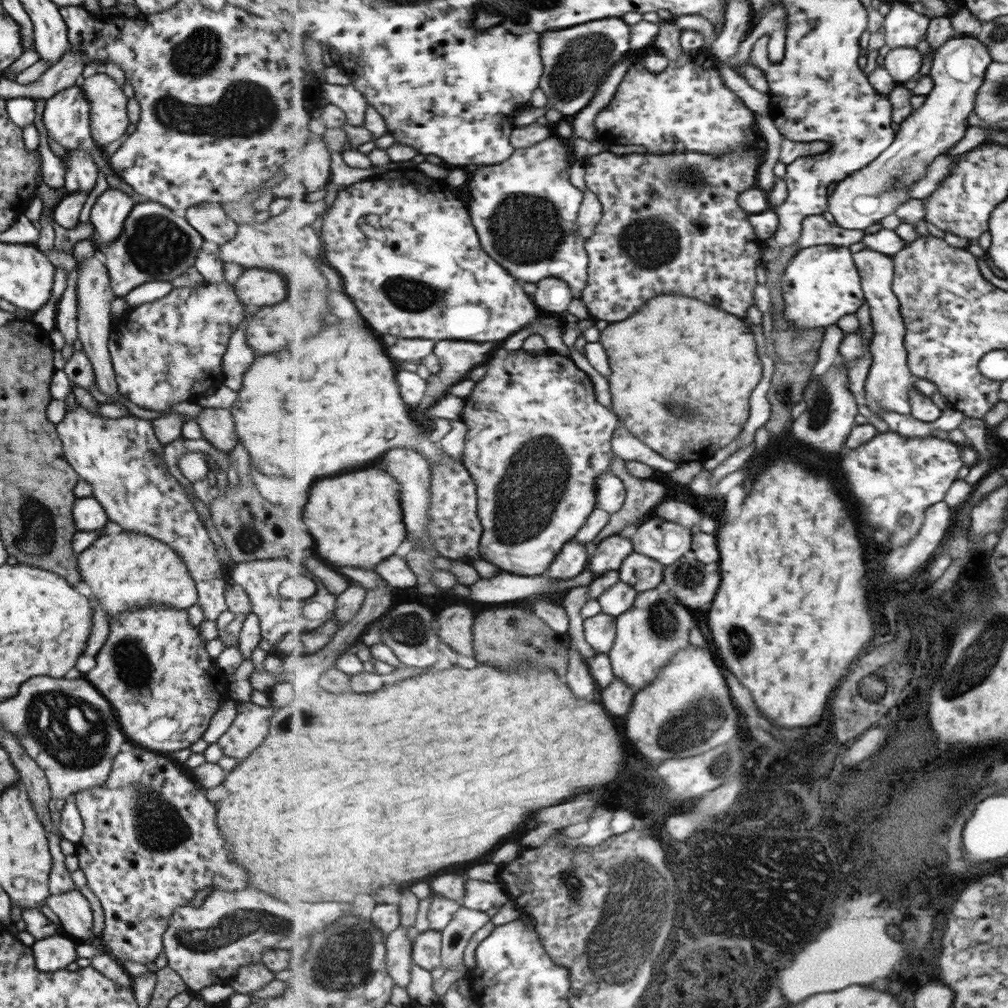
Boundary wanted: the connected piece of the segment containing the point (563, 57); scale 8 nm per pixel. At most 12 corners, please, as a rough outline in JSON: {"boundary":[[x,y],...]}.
{"boundary":[[622,18],[546,32],[539,85],[546,105],[579,114],[631,50]]}

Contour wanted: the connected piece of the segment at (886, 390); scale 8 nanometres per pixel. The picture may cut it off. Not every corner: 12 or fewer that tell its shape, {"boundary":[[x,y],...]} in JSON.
{"boundary":[[854,254],[874,329],[867,406],[911,415],[894,257]]}

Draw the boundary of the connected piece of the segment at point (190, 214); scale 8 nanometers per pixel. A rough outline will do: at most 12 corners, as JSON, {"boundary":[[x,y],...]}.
{"boundary":[[197,203],[182,214],[202,240],[221,246],[237,225],[222,203]]}

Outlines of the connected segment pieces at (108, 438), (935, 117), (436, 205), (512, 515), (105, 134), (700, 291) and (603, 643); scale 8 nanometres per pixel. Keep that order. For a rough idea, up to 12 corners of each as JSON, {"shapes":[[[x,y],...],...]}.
{"shapes":[[[81,405],[64,459],[122,531],[170,546],[204,620],[229,583],[150,420]],[[977,38],[935,50],[934,89],[882,156],[837,182],[835,224],[865,230],[955,146],[991,62]],[[337,192],[322,259],[397,338],[504,342],[544,315],[465,202]],[[501,345],[465,398],[479,555],[539,576],[598,506],[618,416]],[[97,72],[80,87],[90,104],[91,138],[101,147],[130,122],[128,98]],[[760,141],[583,158],[604,206],[581,301],[659,294],[746,320]],[[616,617],[585,620],[585,638],[596,654],[608,653],[617,634]]]}

